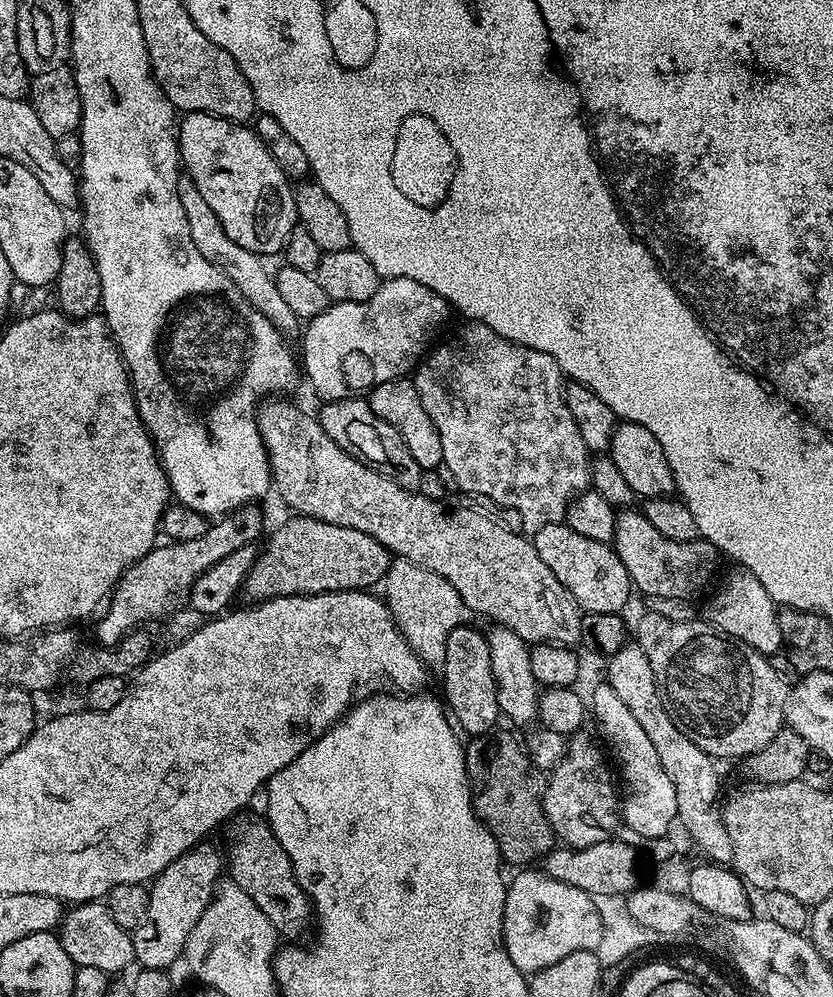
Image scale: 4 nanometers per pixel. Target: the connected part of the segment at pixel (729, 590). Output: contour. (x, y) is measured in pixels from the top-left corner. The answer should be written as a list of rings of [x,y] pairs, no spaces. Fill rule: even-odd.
[[[743,570],[735,571],[725,578],[724,585],[709,598],[706,619],[725,636],[746,642],[746,646],[770,657],[781,651],[784,643],[782,630],[778,630],[778,605],[770,598],[770,594],[766,594],[762,582],[758,582],[754,574]]]

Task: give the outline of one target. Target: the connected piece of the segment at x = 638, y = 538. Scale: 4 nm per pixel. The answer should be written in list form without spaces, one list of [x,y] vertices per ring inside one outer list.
[[[620,510],[616,513],[616,529],[611,538],[611,543],[614,545],[618,558],[622,558],[622,566],[626,566],[626,570],[632,579],[633,589],[637,593],[645,592],[648,598],[655,598],[661,600],[662,598],[682,598],[683,600],[692,600],[695,597],[695,592],[700,592],[708,584],[708,579],[716,572],[716,567],[719,566],[720,560],[722,561],[722,553],[717,550],[709,540],[697,538],[690,542],[674,542],[674,538],[665,538],[659,530],[654,530],[654,526],[650,526],[650,522],[644,517],[643,511],[636,510],[636,512],[628,512],[632,510]]]

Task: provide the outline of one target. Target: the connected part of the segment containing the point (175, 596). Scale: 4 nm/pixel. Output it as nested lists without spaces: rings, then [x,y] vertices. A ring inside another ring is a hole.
[[[256,506],[237,508],[212,522],[202,538],[168,542],[165,548],[157,546],[137,564],[130,565],[111,593],[103,609],[104,617],[96,624],[96,636],[100,639],[97,641],[104,646],[119,645],[129,632],[143,625],[140,624],[143,620],[160,620],[185,607],[194,582],[198,582],[198,578],[202,578],[202,574],[206,574],[214,562],[222,562],[226,554],[234,554],[234,550],[242,550],[242,546],[256,544],[261,539],[264,516],[258,509]]]

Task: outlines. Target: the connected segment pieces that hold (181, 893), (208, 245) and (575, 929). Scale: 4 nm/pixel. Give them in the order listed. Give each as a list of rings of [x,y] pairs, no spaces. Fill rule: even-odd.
[[[201,842],[170,862],[170,866],[166,866],[166,870],[151,881],[148,888],[150,910],[146,914],[146,922],[142,922],[142,926],[132,933],[135,963],[140,968],[168,970],[175,960],[183,957],[186,938],[190,938],[190,930],[198,926],[198,918],[202,918],[206,906],[211,902],[221,879],[220,871],[222,874],[225,868],[226,860],[221,849],[219,852],[211,848],[208,842]]]
[[[187,174],[180,177],[180,197],[182,198],[182,210],[186,210],[186,222],[190,222],[190,238],[194,238],[194,246],[198,246],[198,254],[202,254],[206,262],[218,266],[218,270],[222,270],[222,274],[226,274],[226,278],[230,278],[230,282],[234,282],[234,286],[242,290],[244,297],[262,315],[270,318],[270,322],[279,330],[281,337],[289,338],[288,336],[294,335],[298,327],[296,315],[294,310],[290,310],[290,306],[286,306],[282,294],[278,294],[278,286],[273,273],[270,268],[268,272],[267,266],[264,265],[267,263],[256,253],[238,246],[238,242],[233,242],[226,235],[226,230],[222,230],[222,222],[218,222],[214,210],[210,210],[206,198],[202,198],[198,186],[194,186],[194,182]]]
[[[520,870],[516,877],[507,881],[506,906],[504,907],[504,945],[506,954],[510,954],[510,962],[518,966],[525,974],[535,974],[546,970],[546,966],[554,966],[554,962],[566,958],[566,954],[574,954],[578,950],[595,952],[604,934],[604,922],[600,912],[595,908],[593,897],[587,892],[568,886],[566,882],[558,882],[550,878],[543,870]]]

